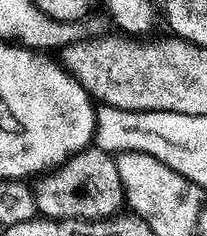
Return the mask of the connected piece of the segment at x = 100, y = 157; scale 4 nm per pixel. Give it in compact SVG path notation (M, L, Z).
M95 145L69 156L59 166L41 174L35 182L36 210L45 219L107 218L126 203L115 158Z

